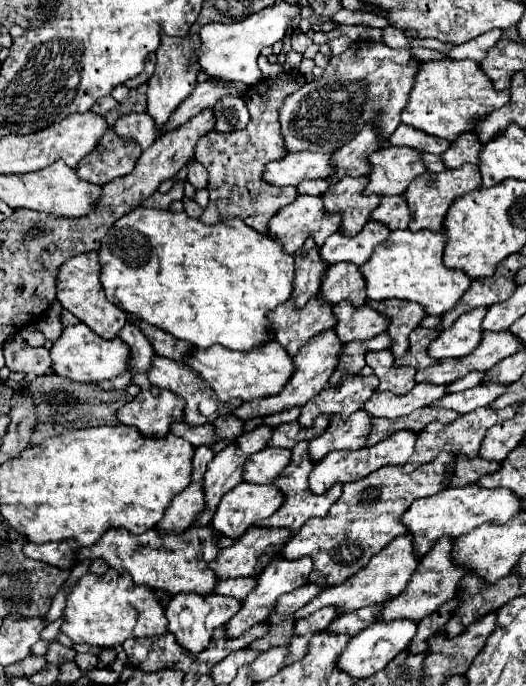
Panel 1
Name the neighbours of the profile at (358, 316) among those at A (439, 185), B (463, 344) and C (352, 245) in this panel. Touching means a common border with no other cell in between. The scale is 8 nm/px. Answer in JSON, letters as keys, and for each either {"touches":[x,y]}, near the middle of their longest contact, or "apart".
{"A":"apart","B":"apart","C":"apart"}

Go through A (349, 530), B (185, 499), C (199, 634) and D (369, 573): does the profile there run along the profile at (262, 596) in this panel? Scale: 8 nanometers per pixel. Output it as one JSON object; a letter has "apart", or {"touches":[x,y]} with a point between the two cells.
{"A":{"touches":[300,558]},"B":"apart","C":{"touches":[234,614]},"D":"apart"}

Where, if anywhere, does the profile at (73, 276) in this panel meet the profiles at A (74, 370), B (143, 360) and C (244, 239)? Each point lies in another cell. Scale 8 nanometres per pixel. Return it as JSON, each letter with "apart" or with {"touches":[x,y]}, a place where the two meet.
{"A":{"touches":[95,332]},"B":{"touches":[123,327]},"C":{"touches":[104,290]}}

